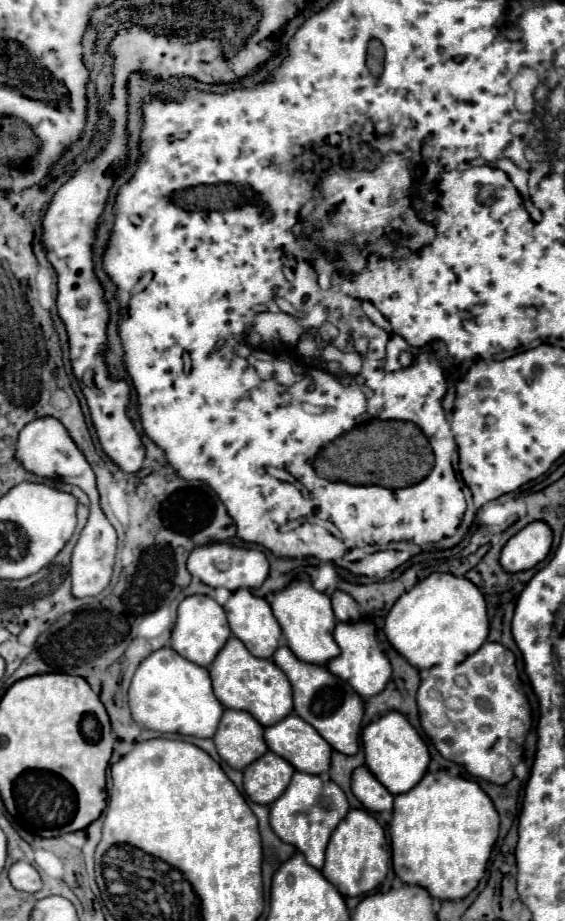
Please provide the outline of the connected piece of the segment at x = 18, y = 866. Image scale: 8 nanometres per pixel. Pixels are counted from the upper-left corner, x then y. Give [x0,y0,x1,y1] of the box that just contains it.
[8,860,42,892]

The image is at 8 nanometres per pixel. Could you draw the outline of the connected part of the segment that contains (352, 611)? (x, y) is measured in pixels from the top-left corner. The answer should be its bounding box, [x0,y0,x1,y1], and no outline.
[332,592,362,622]

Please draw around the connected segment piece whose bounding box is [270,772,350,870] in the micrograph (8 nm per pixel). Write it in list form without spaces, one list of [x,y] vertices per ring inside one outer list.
[[[296,772],[290,780],[290,786],[272,804],[270,824],[276,836],[280,836],[280,840],[284,840],[286,844],[292,844],[298,852],[306,856],[310,866],[320,870],[324,866],[324,848],[330,840],[330,834],[334,832],[336,824],[344,820],[348,810],[350,806],[348,806],[346,794],[340,790],[338,784],[314,774]]]

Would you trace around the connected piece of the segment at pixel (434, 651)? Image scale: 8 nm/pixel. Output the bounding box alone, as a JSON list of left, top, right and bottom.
[384,572,488,670]

